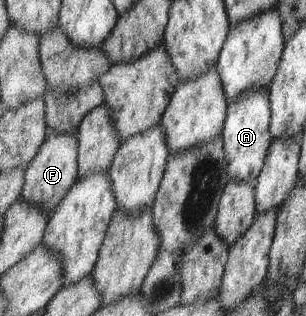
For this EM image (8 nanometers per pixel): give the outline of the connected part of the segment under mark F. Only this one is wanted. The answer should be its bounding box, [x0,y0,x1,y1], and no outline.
[22,129,79,218]

